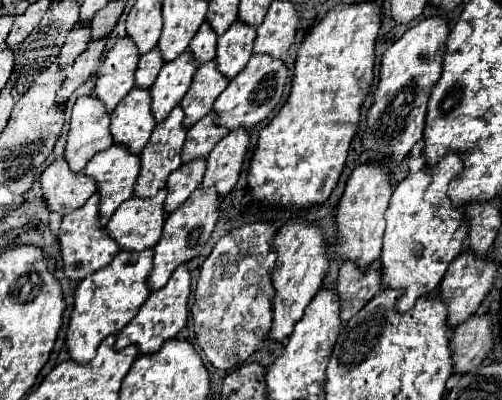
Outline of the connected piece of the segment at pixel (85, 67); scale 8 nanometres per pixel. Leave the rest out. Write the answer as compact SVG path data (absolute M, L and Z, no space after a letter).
M98 40L98 42L90 42L88 48L76 58L68 78L64 80L60 92L58 92L58 98L64 100L68 98L78 86L82 86L88 78L94 76L94 72L98 70L100 66L100 58L102 58L102 52L106 48L106 40Z

